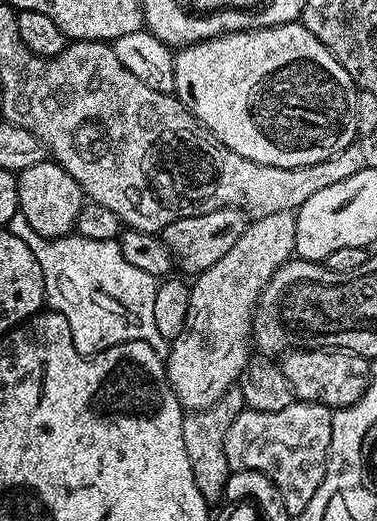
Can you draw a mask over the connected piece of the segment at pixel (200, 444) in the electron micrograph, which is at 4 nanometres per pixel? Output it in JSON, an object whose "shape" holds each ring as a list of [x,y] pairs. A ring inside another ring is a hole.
{"shape":[[[234,387],[223,391],[223,395],[211,407],[194,409],[185,413],[183,419],[183,447],[187,447],[187,459],[191,459],[191,471],[195,475],[195,485],[203,495],[203,499],[210,503],[219,502],[225,496],[225,484],[230,475],[227,463],[225,440],[227,431],[231,431],[231,423],[246,409],[243,391]]]}

